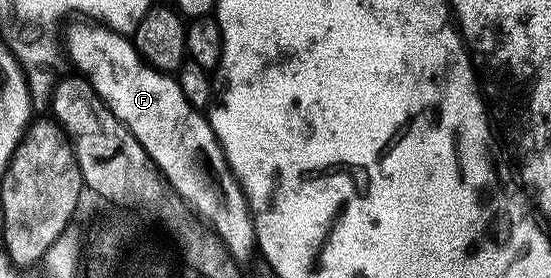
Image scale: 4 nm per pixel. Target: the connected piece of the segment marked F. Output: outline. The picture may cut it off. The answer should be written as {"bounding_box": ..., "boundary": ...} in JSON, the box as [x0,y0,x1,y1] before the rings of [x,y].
{"bounding_box":[65,25,255,261],"boundary":[[[104,25],[89,26],[93,27],[73,27],[66,33],[65,47],[69,50],[70,61],[86,75],[84,78],[93,94],[109,105],[117,120],[137,138],[139,145],[143,145],[143,149],[153,158],[166,181],[220,235],[234,259],[245,261],[255,237],[253,216],[249,213],[249,204],[245,201],[241,186],[233,178],[233,172],[229,170],[225,154],[221,151],[221,142],[217,139],[217,134],[209,124],[208,118],[198,108],[190,105],[187,97],[183,97],[183,89],[172,74],[148,66],[126,36],[118,35]]]}

